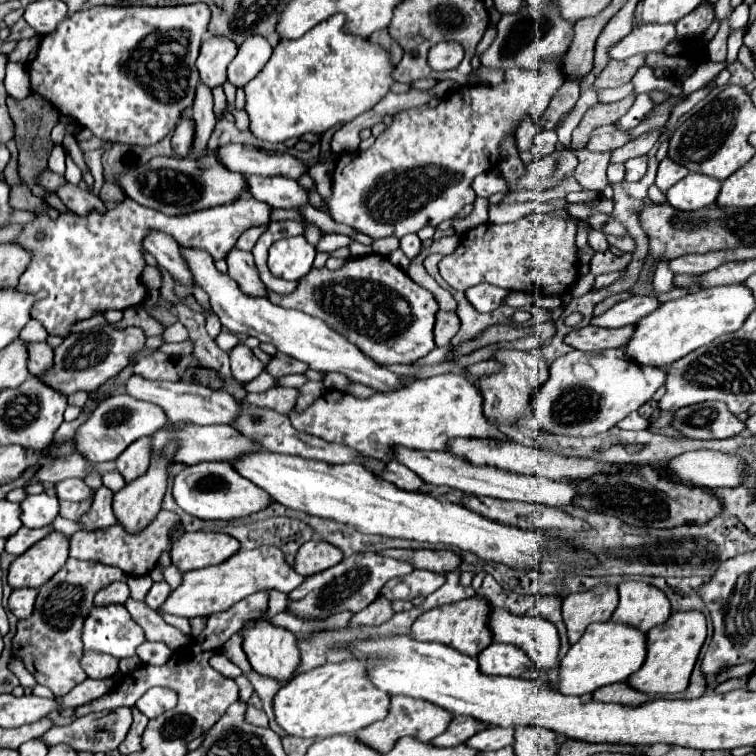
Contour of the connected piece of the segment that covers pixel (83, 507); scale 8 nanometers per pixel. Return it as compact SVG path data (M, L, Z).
M91 499L83 501L83 503L71 503L71 501L59 501L61 509L59 509L59 515L65 517L65 519L79 519L79 515L83 515L83 511L87 511L87 507L91 507Z

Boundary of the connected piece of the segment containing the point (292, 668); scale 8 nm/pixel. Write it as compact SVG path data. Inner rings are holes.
M257 619L255 623L249 623L247 627L243 627L243 649L247 653L247 659L251 663L251 667L269 679L275 679L279 685L285 685L291 681L291 677L295 675L295 671L299 669L301 663L301 653L297 647L297 639L287 631L287 629L279 629L279 627L271 627L271 623Z

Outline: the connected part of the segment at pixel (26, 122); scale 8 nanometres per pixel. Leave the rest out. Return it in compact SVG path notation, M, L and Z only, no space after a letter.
M7 97L7 109L9 109L9 115L11 115L13 125L15 125L15 137L13 139L15 139L17 149L19 149L19 177L31 187L31 191L37 197L43 197L45 189L35 185L35 177L47 167L47 159L49 159L51 149L53 149L53 141L49 135L51 135L53 125L59 121L59 113L55 113L53 109L43 105L41 99L37 99L37 97L27 97L21 101Z

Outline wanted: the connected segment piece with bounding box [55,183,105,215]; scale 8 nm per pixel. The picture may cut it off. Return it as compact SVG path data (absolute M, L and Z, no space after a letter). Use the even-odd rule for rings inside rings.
M63 183L59 185L59 189L55 191L57 197L65 203L67 209L75 211L77 215L87 215L89 211L105 211L105 205L101 203L101 199L97 199L93 193L87 193L85 189L71 185L71 183Z

